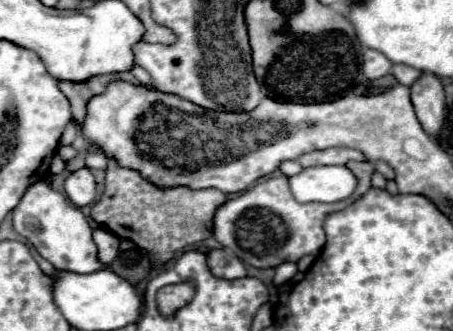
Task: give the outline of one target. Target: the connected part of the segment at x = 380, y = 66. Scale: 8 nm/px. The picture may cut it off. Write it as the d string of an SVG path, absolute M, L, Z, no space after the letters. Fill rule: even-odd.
M366 49L364 51L364 75L368 79L378 79L378 77L384 77L390 73L392 69L392 63L380 53L380 51L374 51L374 49Z

